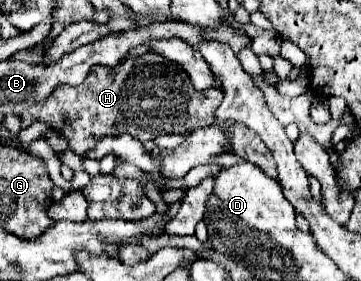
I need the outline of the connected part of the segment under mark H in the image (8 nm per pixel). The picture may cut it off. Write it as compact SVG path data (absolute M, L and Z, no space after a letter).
M143 54L139 58L123 58L117 66L93 66L89 76L79 86L57 86L49 98L39 102L39 108L27 108L21 114L21 128L31 126L33 122L45 122L53 130L59 130L69 144L69 150L83 156L89 148L97 144L95 132L101 136L131 134L139 142L153 140L161 134L185 134L195 128L209 124L221 126L227 134L227 150L243 160L259 166L269 178L279 180L277 164L271 150L239 122L223 122L215 118L215 110L223 100L219 88L195 90L189 76L181 66L161 58L159 54Z

